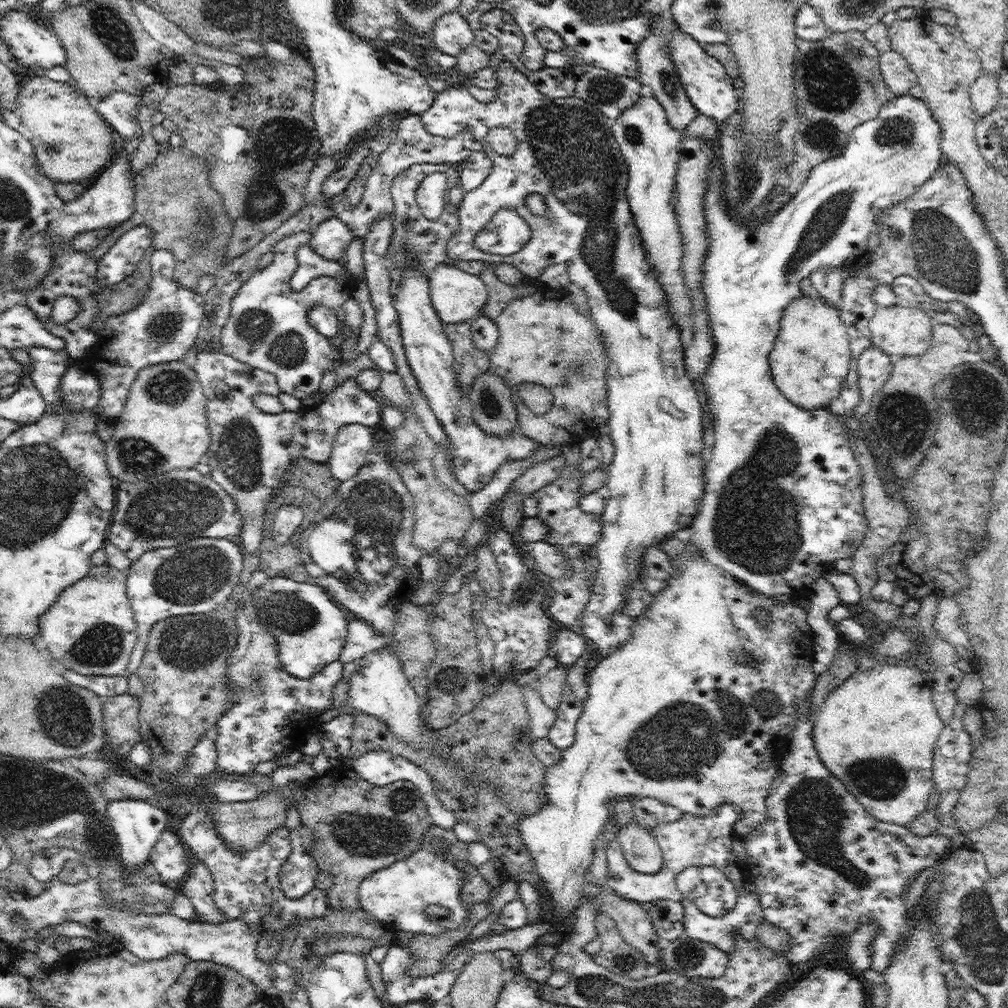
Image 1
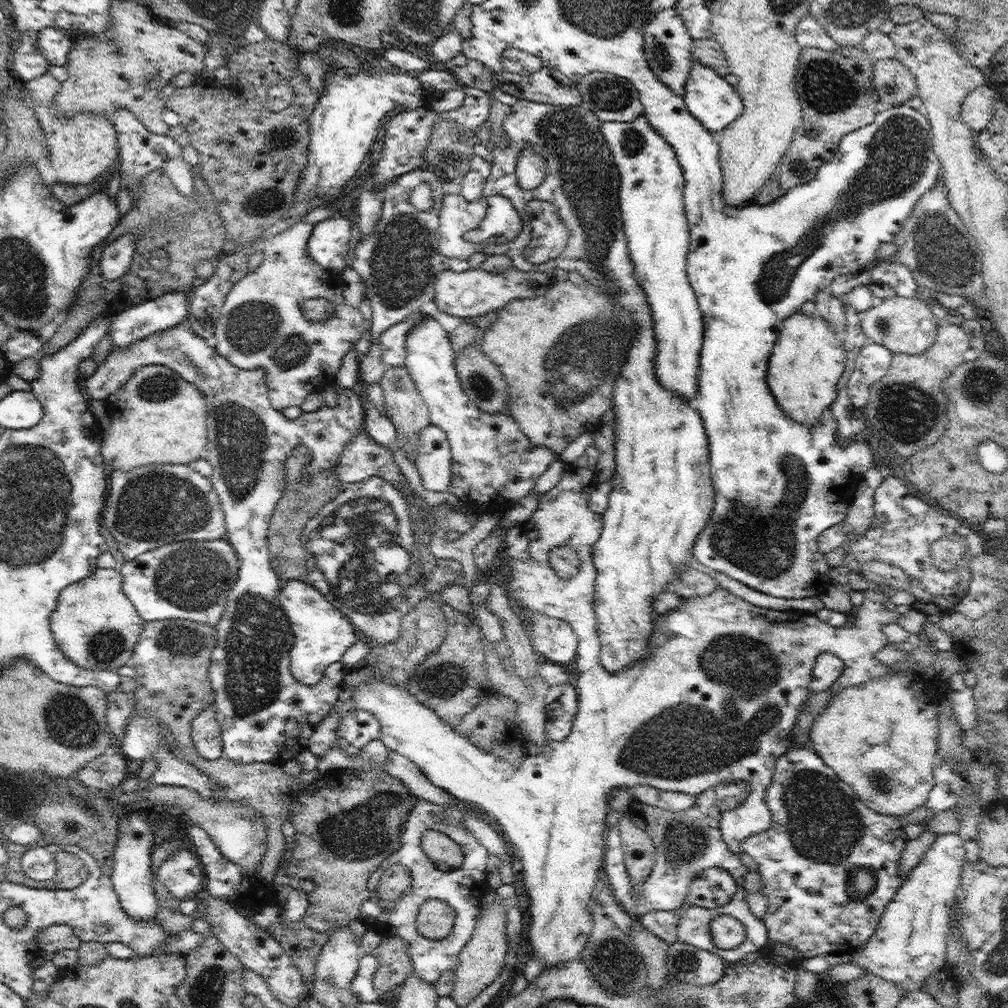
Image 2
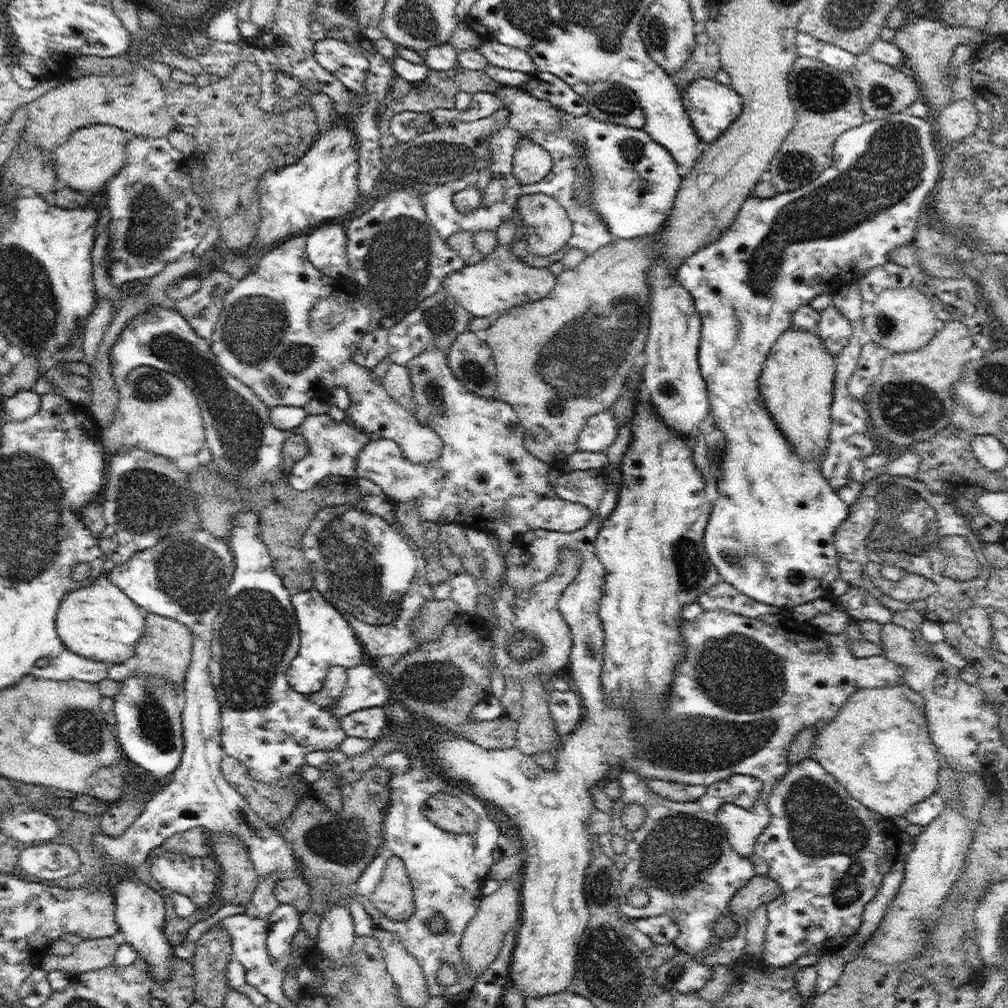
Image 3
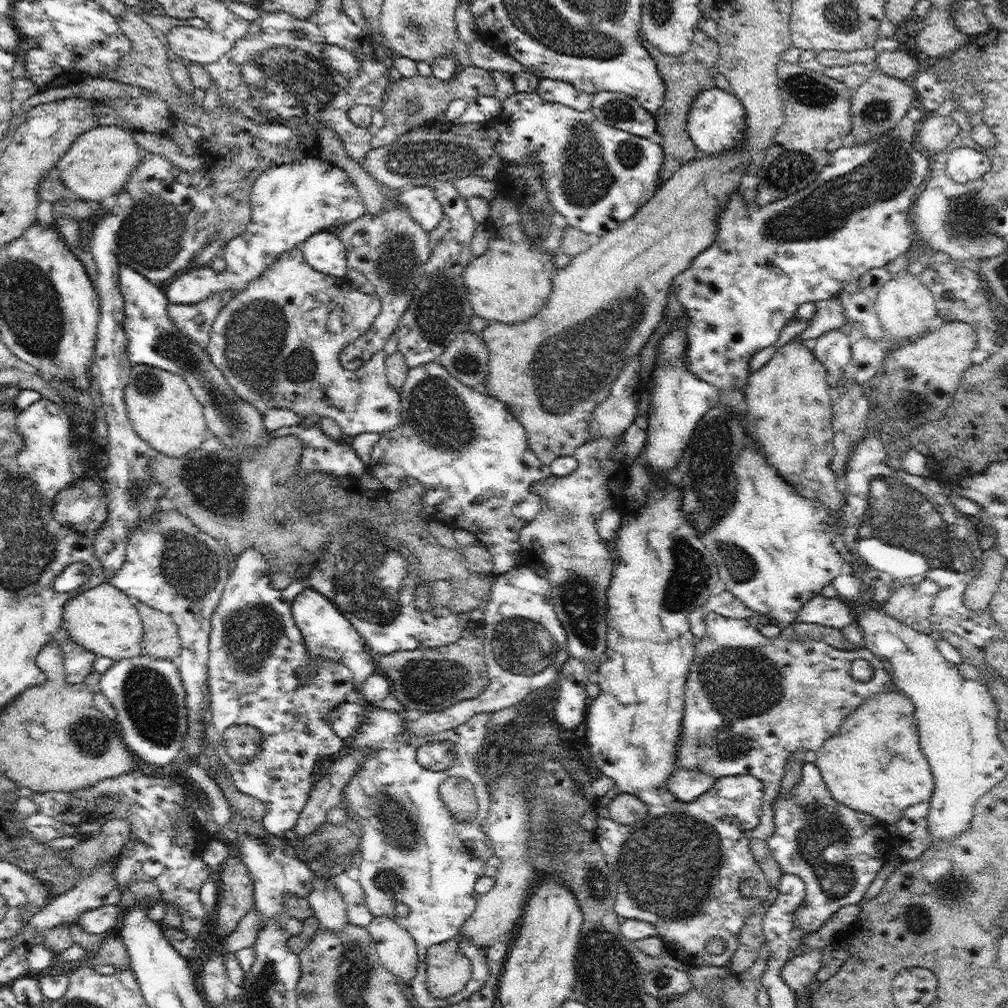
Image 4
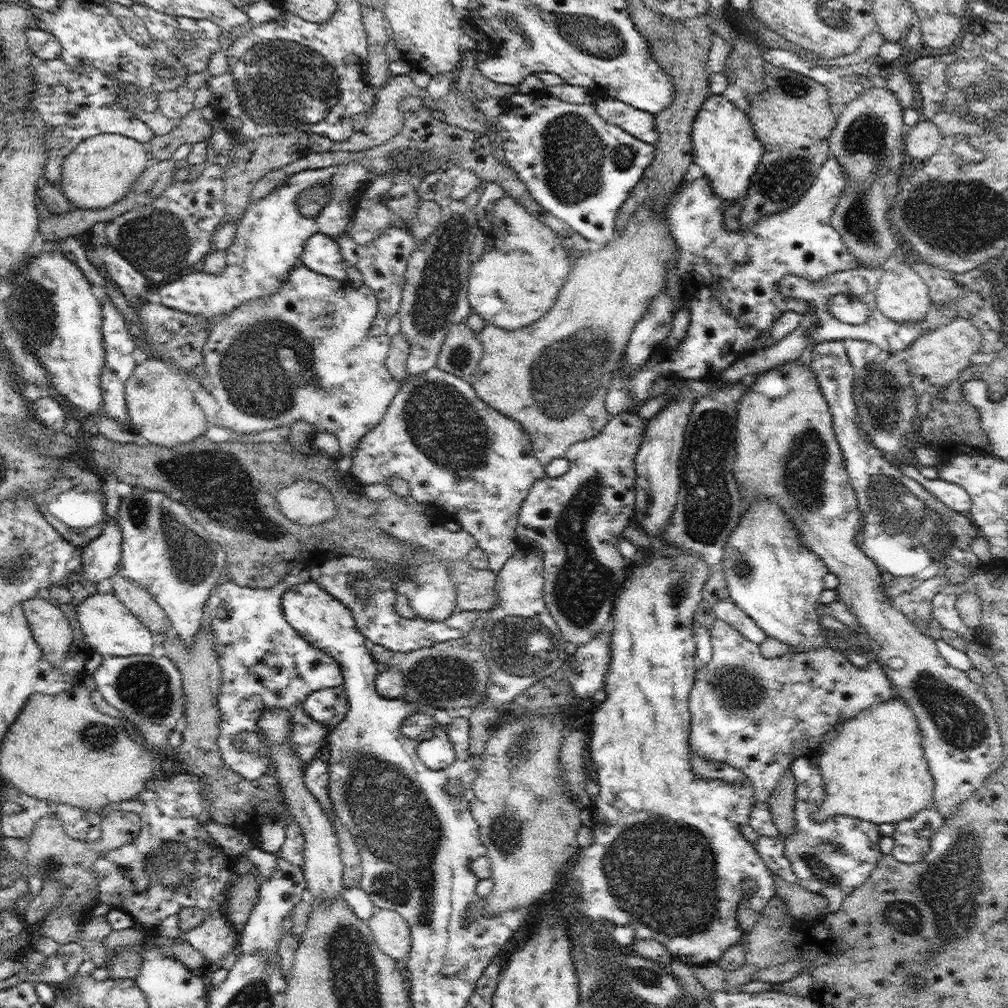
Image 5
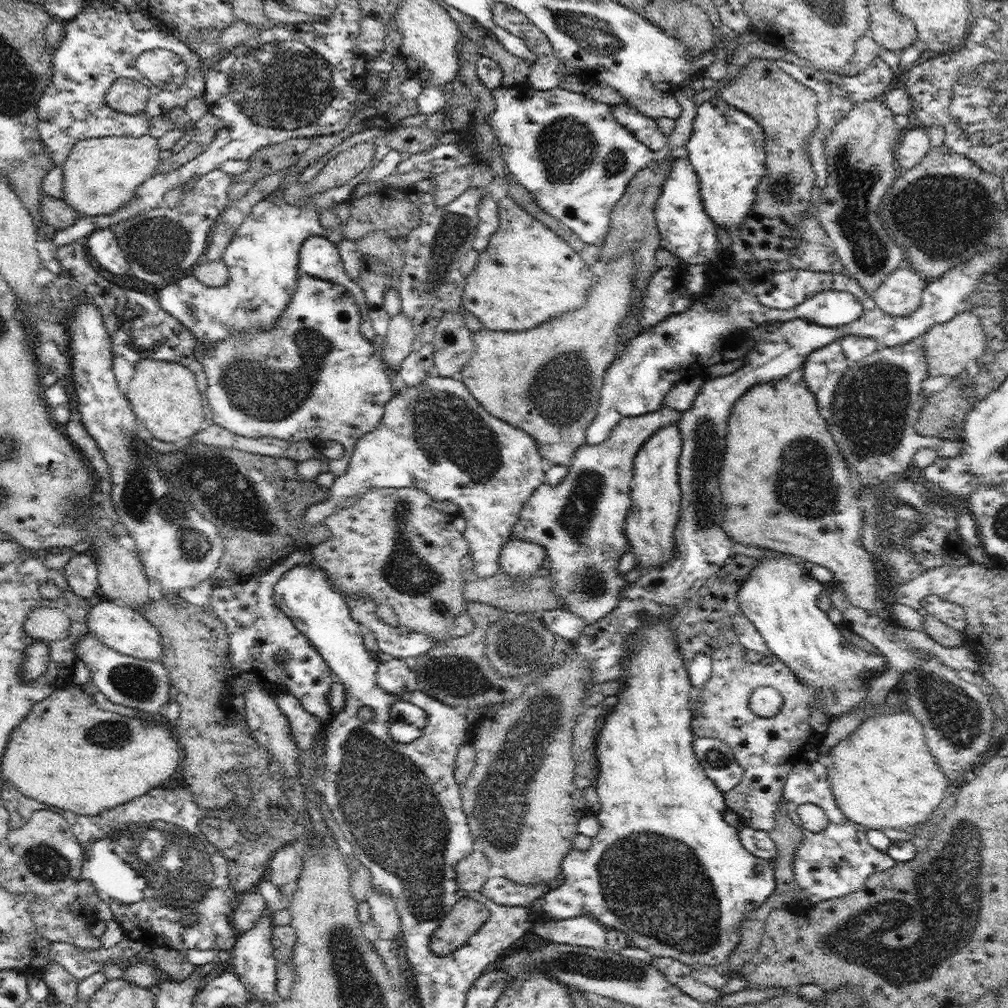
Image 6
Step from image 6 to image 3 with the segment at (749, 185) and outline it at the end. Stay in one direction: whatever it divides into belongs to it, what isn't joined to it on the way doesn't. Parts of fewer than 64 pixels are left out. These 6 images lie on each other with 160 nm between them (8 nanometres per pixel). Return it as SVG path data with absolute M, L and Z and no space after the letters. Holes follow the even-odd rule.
M704 77L697 78L687 84L682 90L681 97L685 111L704 144L716 142L730 124L740 116L743 109L743 100L736 90Z

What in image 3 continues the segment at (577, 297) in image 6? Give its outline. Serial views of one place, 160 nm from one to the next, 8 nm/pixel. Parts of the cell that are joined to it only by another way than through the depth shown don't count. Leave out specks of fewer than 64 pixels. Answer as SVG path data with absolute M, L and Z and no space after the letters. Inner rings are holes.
M504 219L496 231L498 246L495 251L484 255L484 259L474 265L466 264L460 271L448 274L441 284L445 293L456 299L474 317L493 319L509 308L548 296L555 287L556 277L547 267L530 267L511 252L512 242L516 238L516 225L510 219Z

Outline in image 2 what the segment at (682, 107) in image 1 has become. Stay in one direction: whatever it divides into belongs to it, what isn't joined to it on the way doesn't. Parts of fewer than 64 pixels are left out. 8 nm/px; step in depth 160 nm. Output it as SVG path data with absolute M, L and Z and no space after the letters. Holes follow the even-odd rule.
M666 10L656 13L656 16L645 26L644 29L644 52L646 60L658 77L668 88L671 88L678 96L683 96L685 86L693 61L694 39L688 32L679 12Z

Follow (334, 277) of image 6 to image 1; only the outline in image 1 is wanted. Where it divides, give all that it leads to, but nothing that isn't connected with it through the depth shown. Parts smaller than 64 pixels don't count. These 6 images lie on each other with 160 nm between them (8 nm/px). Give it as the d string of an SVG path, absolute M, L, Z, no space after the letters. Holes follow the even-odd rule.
M333 217L312 230L309 246L326 260L340 261L354 238L350 227Z

